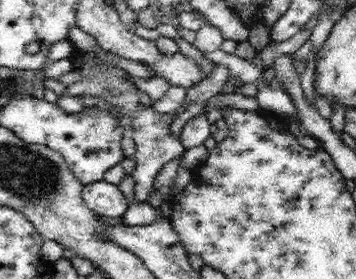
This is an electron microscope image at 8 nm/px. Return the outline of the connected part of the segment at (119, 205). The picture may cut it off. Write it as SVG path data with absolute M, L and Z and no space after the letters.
M104 179L84 186L82 196L97 217L123 219L131 203L131 199L119 189L118 185Z

